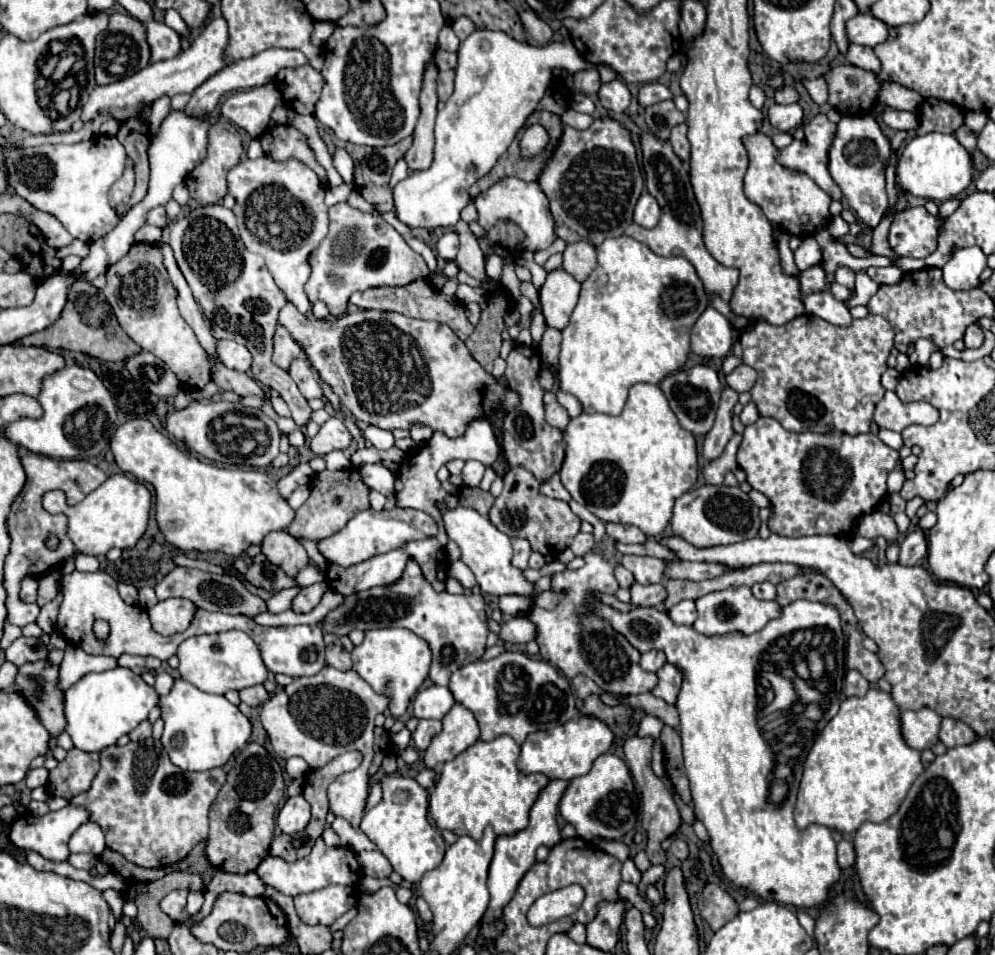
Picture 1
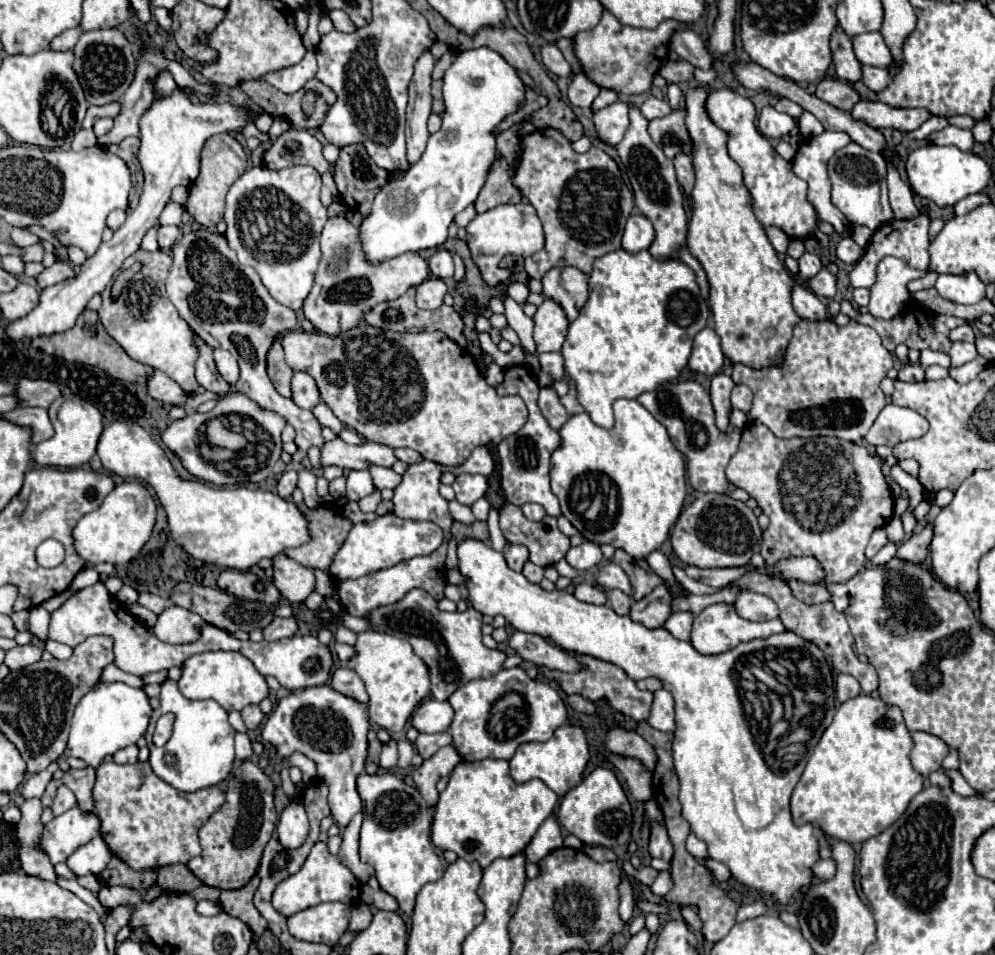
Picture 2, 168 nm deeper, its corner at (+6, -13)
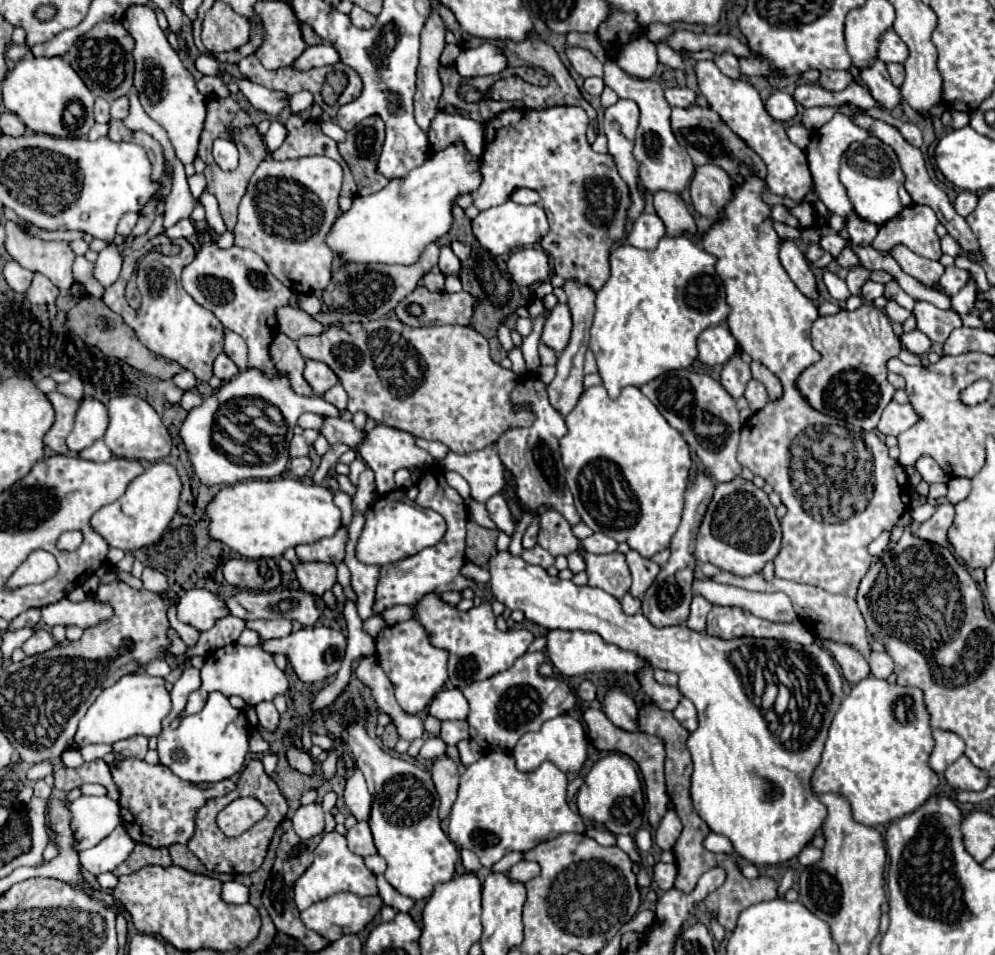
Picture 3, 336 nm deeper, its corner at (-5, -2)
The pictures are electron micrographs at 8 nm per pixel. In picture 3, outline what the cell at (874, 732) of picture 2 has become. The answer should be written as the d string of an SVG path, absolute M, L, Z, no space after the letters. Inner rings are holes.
M869 675L851 689L851 693L843 699L839 711L835 713L821 761L811 777L811 787L817 795L829 791L845 795L851 803L855 821L863 825L875 827L891 823L919 809L937 789L939 777L929 767L933 745L935 741L931 735L929 711L923 703L923 691L919 691L917 687L901 687L897 683L891 685L885 679L875 679L873 675Z

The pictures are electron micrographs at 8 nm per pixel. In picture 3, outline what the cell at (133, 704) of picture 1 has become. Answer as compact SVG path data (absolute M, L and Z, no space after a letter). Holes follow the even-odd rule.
M143 671L121 677L113 687L105 689L95 703L89 707L87 715L79 721L79 729L75 733L75 743L79 747L91 743L115 743L121 739L129 739L133 735L157 737L161 731L161 721L171 711L169 691L165 689L163 677L151 677Z

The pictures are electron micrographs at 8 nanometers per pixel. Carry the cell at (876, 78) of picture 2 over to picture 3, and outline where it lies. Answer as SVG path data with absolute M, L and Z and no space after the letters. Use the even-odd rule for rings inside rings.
M889 63L887 69L889 69L889 75L891 75L891 83L897 85L897 87L901 87L901 85L903 85L903 79L905 79L905 69L903 69L903 65Z

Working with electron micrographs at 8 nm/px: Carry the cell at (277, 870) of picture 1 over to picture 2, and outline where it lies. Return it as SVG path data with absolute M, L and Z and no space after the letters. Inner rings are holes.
M316 842L304 866L296 874L292 874L292 878L286 878L284 882L280 882L280 886L276 886L272 894L272 904L280 914L292 916L300 910L306 910L310 906L316 906L320 902L330 902L330 900L354 904L358 896L360 896L360 882L354 878L354 874L336 856L328 852L324 842Z

